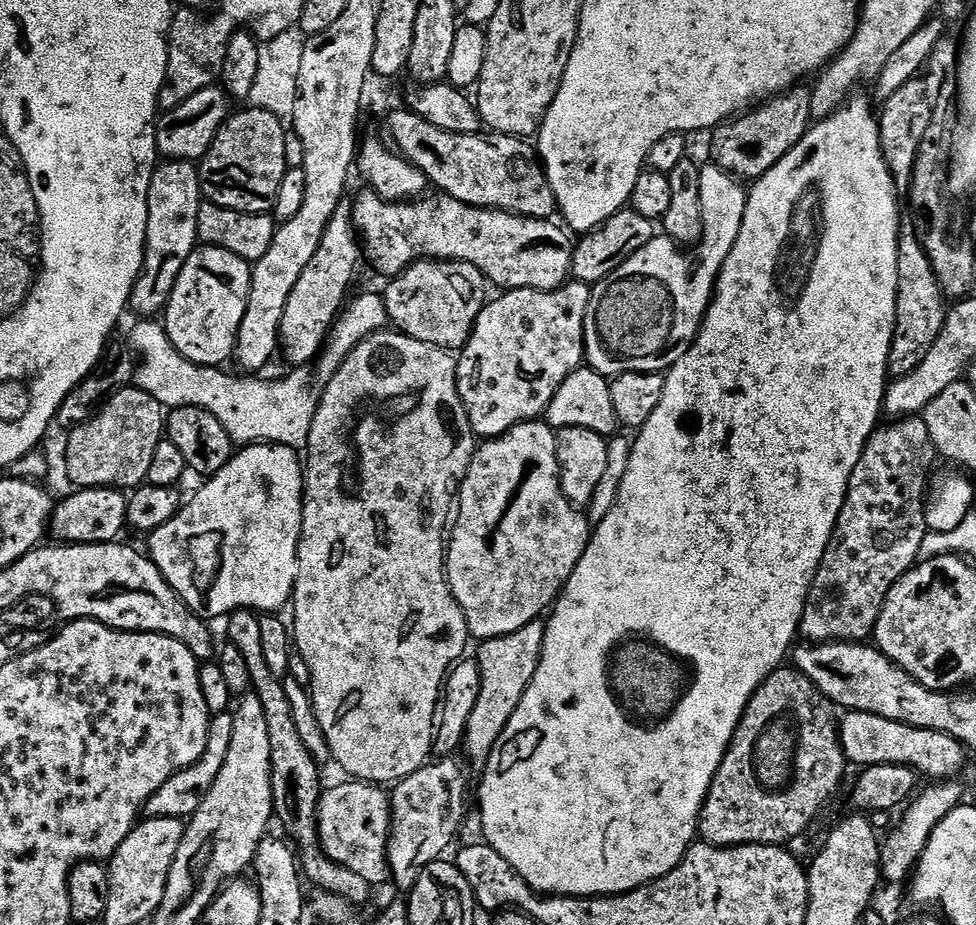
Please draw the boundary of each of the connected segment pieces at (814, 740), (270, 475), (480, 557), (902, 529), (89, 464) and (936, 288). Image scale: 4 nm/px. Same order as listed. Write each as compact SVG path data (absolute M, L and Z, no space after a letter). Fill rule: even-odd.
M781 666L775 672L765 678L762 687L750 698L750 702L744 711L744 717L740 719L740 724L736 728L736 736L732 739L732 744L728 747L728 761L720 768L720 774L714 778L712 791L708 794L708 799L704 801L704 809L700 811L700 823L698 832L707 843L714 844L722 848L732 848L735 844L779 844L787 845L787 840L792 840L795 836L800 836L812 824L812 815L820 808L820 803L839 786L844 780L844 768L846 761L844 751L840 745L840 733L838 731L838 720L834 715L833 705L806 678L801 672L797 672L795 667Z
M267 442L233 451L230 462L201 483L204 485L176 517L147 537L151 561L193 615L209 622L240 609L251 609L256 614L276 612L291 601L304 509L304 469L301 457L296 456L295 448Z
M543 419L527 420L525 424L506 430L506 434L485 439L481 444L484 445L481 448L479 445L473 451L470 466L458 485L458 511L455 513L454 523L450 528L450 539L446 544L446 571L452 596L464 611L469 637L476 639L477 636L477 641L483 642L506 634L514 634L514 630L522 630L522 626L541 619L551 609L556 603L557 596L564 589L564 584L570 578L570 574L574 574L574 566L578 566L586 550L590 525L587 515L581 509L572 507L572 503L562 494L560 471L556 461L556 432Z
M919 415L905 416L888 423L892 424L877 427L869 436L868 444L858 458L858 466L854 466L854 474L850 474L838 522L804 604L799 635L805 636L805 641L814 644L867 641L876 631L878 614L886 602L886 594L890 594L894 582L907 574L921 555L920 547L926 533L924 497L930 483L928 463L934 460L934 449L926 422Z
M125 386L100 406L100 411L82 426L67 433L64 468L77 489L119 488L135 490L148 479L150 458L166 430L166 409L135 386Z
M904 214L900 218L900 241L898 242L898 278L900 285L896 288L896 324L892 328L892 341L888 354L888 370L893 377L905 376L930 350L934 338L944 325L946 315L946 297L940 285L936 283L936 277L932 275L932 259L926 254L926 250L920 245L916 237L916 221L911 215Z

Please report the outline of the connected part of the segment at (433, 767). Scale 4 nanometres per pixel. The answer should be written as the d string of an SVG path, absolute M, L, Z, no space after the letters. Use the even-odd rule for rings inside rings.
M440 758L429 762L404 780L396 781L391 789L392 833L388 838L388 871L391 883L396 883L401 888L401 893L411 892L414 882L418 882L418 874L422 874L426 866L445 855L444 851L451 846L452 839L460 828L460 822L464 818L464 795L468 792L468 784L464 781L464 772L457 760Z

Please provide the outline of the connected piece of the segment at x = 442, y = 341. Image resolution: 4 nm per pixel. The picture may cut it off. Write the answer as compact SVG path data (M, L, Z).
M417 260L400 275L391 277L387 284L388 289L383 290L382 297L391 327L418 342L449 350L463 348L476 324L478 314L486 303L486 296L480 293L486 288L484 276L473 264L464 264L460 260Z

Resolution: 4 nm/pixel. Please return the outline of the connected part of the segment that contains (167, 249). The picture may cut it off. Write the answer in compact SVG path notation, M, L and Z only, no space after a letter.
M164 162L148 177L148 221L146 222L146 238L144 239L144 265L140 277L134 282L134 290L130 301L131 311L137 312L140 318L156 318L163 313L168 305L170 294L174 290L174 282L182 270L182 266L190 258L190 254L198 247L196 234L196 213L198 200L194 194L194 184L184 173L185 165L180 162Z

